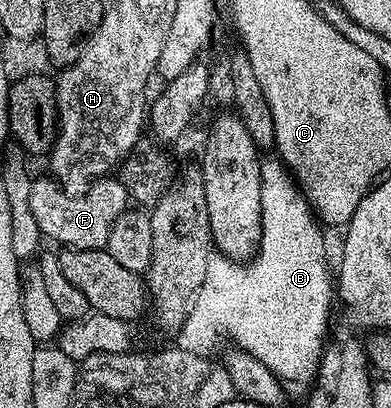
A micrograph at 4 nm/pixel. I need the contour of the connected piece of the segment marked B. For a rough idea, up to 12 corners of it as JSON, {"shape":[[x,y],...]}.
{"shape":[[260,165],[262,240],[211,254],[176,345],[218,335],[315,378],[332,271],[310,202]]}

